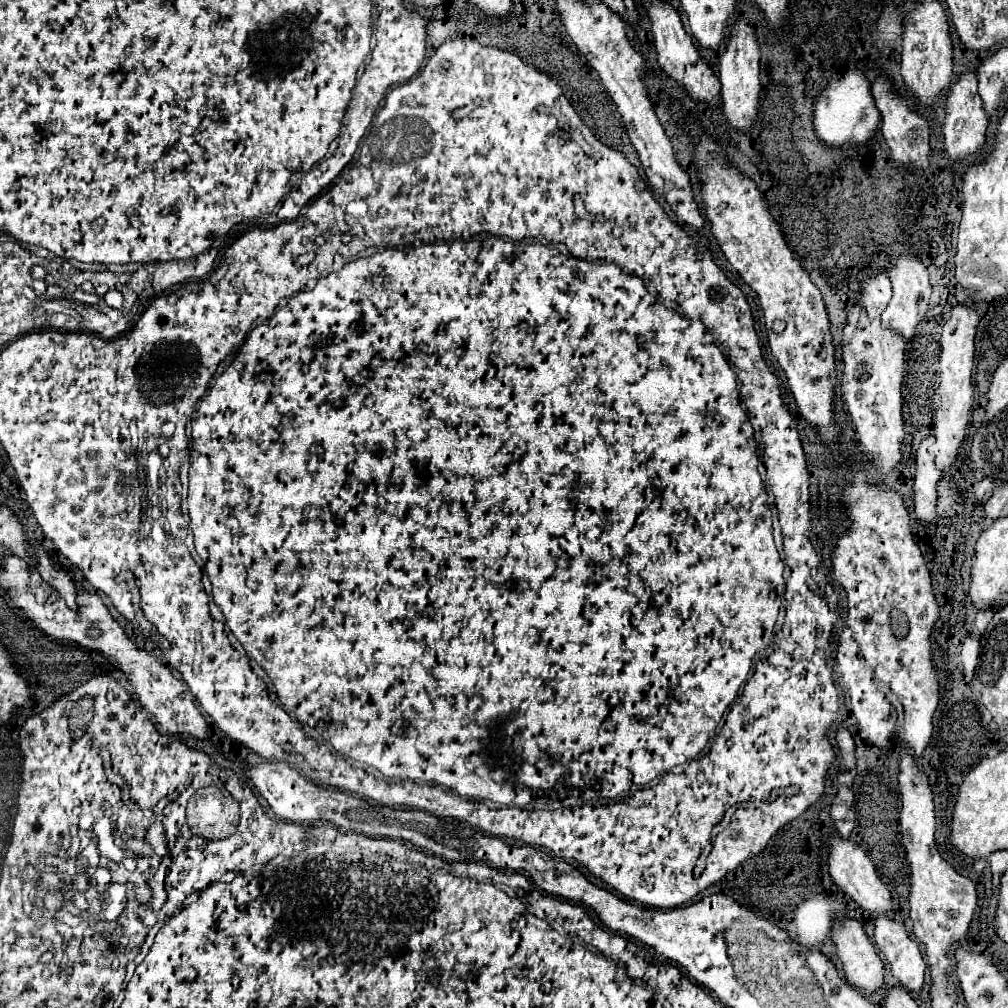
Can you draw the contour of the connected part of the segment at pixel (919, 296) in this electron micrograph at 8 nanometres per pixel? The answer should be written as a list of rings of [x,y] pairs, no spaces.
[[[901,257],[895,265],[895,269],[889,273],[891,285],[893,285],[893,299],[889,301],[887,309],[881,315],[881,321],[885,323],[887,329],[895,331],[897,335],[903,337],[903,341],[911,341],[915,335],[915,327],[919,321],[925,317],[927,307],[929,307],[929,297],[931,297],[931,283],[929,283],[929,273],[921,261],[915,257]]]

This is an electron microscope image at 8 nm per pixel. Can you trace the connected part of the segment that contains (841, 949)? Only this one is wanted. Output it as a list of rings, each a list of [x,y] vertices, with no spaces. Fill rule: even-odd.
[[[847,919],[845,923],[841,923],[839,927],[835,927],[833,931],[833,943],[837,945],[837,955],[843,963],[843,971],[845,971],[845,979],[849,985],[867,991],[867,995],[875,995],[885,987],[883,981],[883,963],[875,951],[875,947],[871,945],[863,925],[857,919]]]

